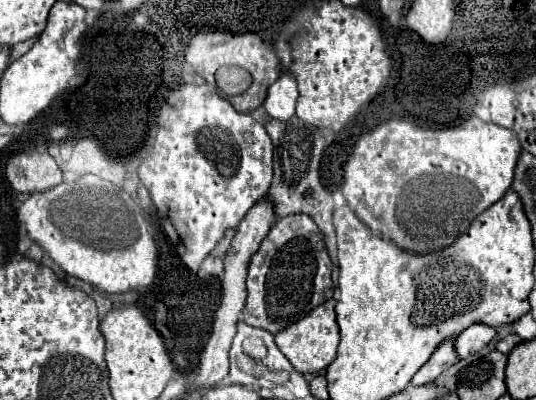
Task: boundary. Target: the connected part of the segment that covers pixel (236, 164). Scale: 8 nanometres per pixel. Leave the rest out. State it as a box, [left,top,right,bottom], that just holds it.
[139,85,273,273]

